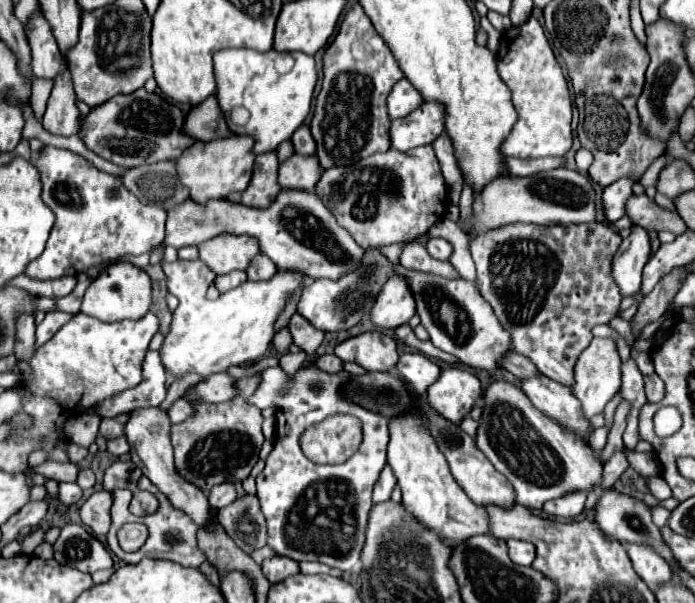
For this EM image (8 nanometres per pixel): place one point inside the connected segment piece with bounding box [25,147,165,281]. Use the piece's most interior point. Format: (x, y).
(97, 220)

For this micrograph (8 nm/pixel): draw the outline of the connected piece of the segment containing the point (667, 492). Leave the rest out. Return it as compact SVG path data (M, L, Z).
M655 477L655 479L647 479L647 485L651 489L651 493L657 497L657 499L669 499L671 497L671 489L669 485L661 479L661 477Z

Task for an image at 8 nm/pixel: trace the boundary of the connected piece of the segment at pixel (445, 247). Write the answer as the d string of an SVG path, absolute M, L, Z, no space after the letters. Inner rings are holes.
M429 239L425 247L427 247L429 255L431 255L433 259L439 259L439 261L449 259L451 253L453 253L453 247L451 247L445 239Z

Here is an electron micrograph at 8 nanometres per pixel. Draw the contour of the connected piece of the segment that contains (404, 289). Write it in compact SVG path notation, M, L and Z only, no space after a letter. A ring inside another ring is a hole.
M397 275L383 285L369 313L371 323L383 331L397 329L399 325L409 323L413 315L415 315L415 299L403 277Z

